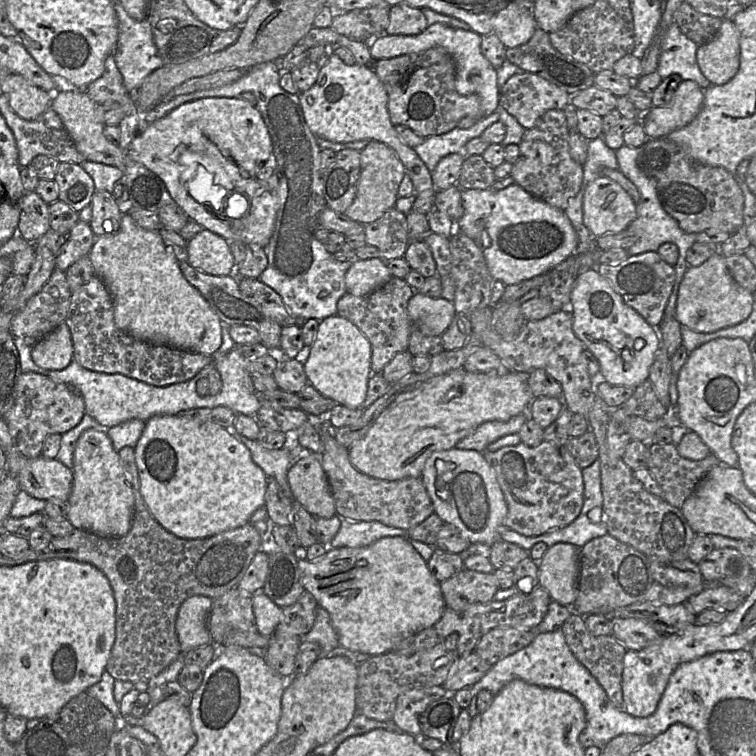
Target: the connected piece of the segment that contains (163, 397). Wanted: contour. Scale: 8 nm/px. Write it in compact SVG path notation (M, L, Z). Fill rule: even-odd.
M18 337L13 343L18 350L22 372L34 372L45 375L58 383L65 383L75 388L85 403L85 413L95 419L100 425L110 428L131 419L148 421L154 416L177 415L181 411L196 408L216 408L219 401L205 400L206 396L197 393L196 385L200 379L195 375L192 379L157 387L122 374L107 374L88 370L76 360L62 370L46 370L36 365L31 356L31 347Z

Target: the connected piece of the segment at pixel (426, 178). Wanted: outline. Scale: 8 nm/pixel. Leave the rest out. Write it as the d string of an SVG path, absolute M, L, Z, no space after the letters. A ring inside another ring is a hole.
M333 53L326 64L319 69L317 80L313 86L307 91L298 93L298 95L305 121L316 138L323 138L335 143L349 143L360 140L382 142L394 150L404 165L405 173L410 176L413 183L415 190L413 194L432 190L436 195L437 191L434 189L430 170L419 158L415 150L404 144L396 133L388 111L387 92L371 66L358 63L346 65L339 56Z

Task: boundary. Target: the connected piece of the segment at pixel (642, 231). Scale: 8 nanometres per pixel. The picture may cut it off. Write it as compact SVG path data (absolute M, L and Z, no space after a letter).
M623 145L615 150L615 155L618 163L618 169L628 178L638 189L640 193L640 201L636 204L636 217L627 227L638 236L638 240L627 249L630 256L644 252L657 252L660 245L666 242L674 243L678 247L679 256L675 268L675 281L673 288L679 290L680 283L688 268L686 255L689 248L696 241L697 233L686 233L680 227L678 222L671 217L662 207L656 191L656 182L648 176L638 165L638 155L641 147L630 147Z

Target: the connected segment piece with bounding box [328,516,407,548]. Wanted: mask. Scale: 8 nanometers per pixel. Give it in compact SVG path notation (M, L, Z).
M339 516L340 529L333 537L329 548L363 547L387 536L407 536L407 531L397 527L387 526L379 521L349 520Z

